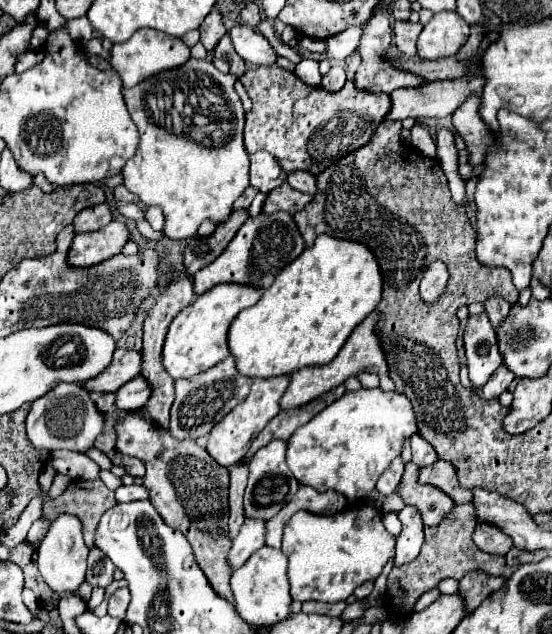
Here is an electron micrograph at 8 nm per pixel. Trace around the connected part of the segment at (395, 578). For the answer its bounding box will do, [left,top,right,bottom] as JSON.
[383,504,505,618]

